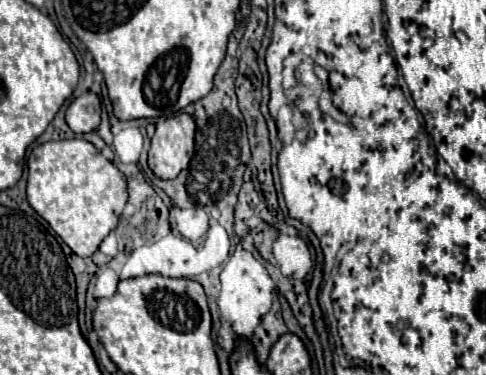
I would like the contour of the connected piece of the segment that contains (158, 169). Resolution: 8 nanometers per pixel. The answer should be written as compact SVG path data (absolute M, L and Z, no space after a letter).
M178 112L156 126L148 166L158 178L172 180L188 166L194 154L194 132L194 118L186 112Z

